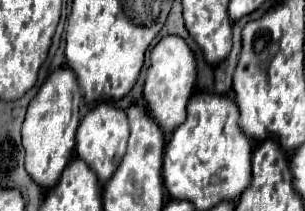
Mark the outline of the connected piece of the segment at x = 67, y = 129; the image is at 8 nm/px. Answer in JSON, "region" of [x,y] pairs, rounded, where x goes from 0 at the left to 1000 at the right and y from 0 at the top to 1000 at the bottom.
{"region":[[[193,318],[134,403],[128,441],[102,469],[75,573],[75,697],[82,697],[82,801],[134,886],[174,886],[213,782],[246,725],[246,621],[259,592],[259,488],[266,422],[246,384],[246,346],[220,318]]]}

